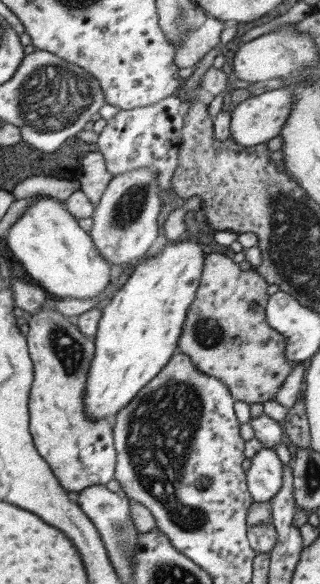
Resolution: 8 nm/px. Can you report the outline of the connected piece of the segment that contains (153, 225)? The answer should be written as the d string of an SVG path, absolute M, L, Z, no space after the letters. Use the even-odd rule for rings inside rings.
M147 166L110 178L94 208L90 230L87 230L104 261L116 267L118 264L131 264L143 257L158 234L156 218L161 209L159 192L155 172Z

